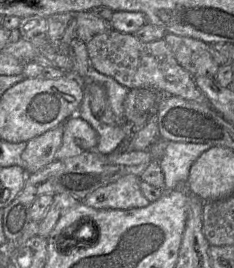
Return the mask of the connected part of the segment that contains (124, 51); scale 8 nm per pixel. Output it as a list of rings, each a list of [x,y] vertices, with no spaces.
[[[111,29],[93,36],[86,48],[92,67],[122,86],[149,89],[211,106],[206,95],[196,86],[193,76],[179,65],[164,39],[145,43],[134,34]]]

